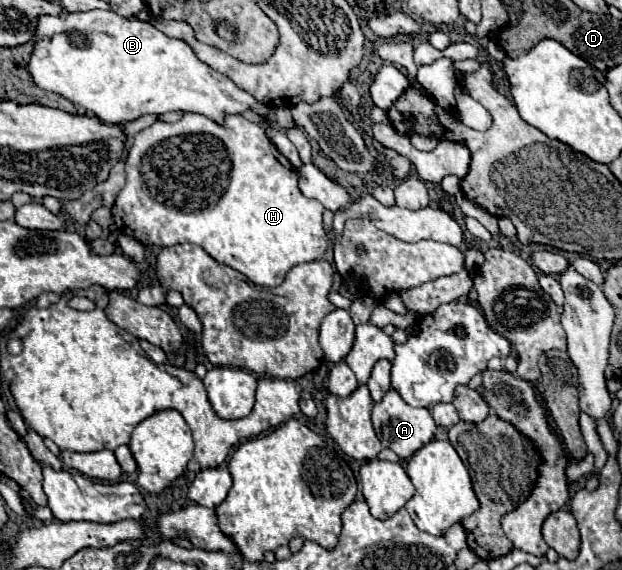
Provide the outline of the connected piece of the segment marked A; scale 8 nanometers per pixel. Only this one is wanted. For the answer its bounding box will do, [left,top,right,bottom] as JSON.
[371,389,437,459]

